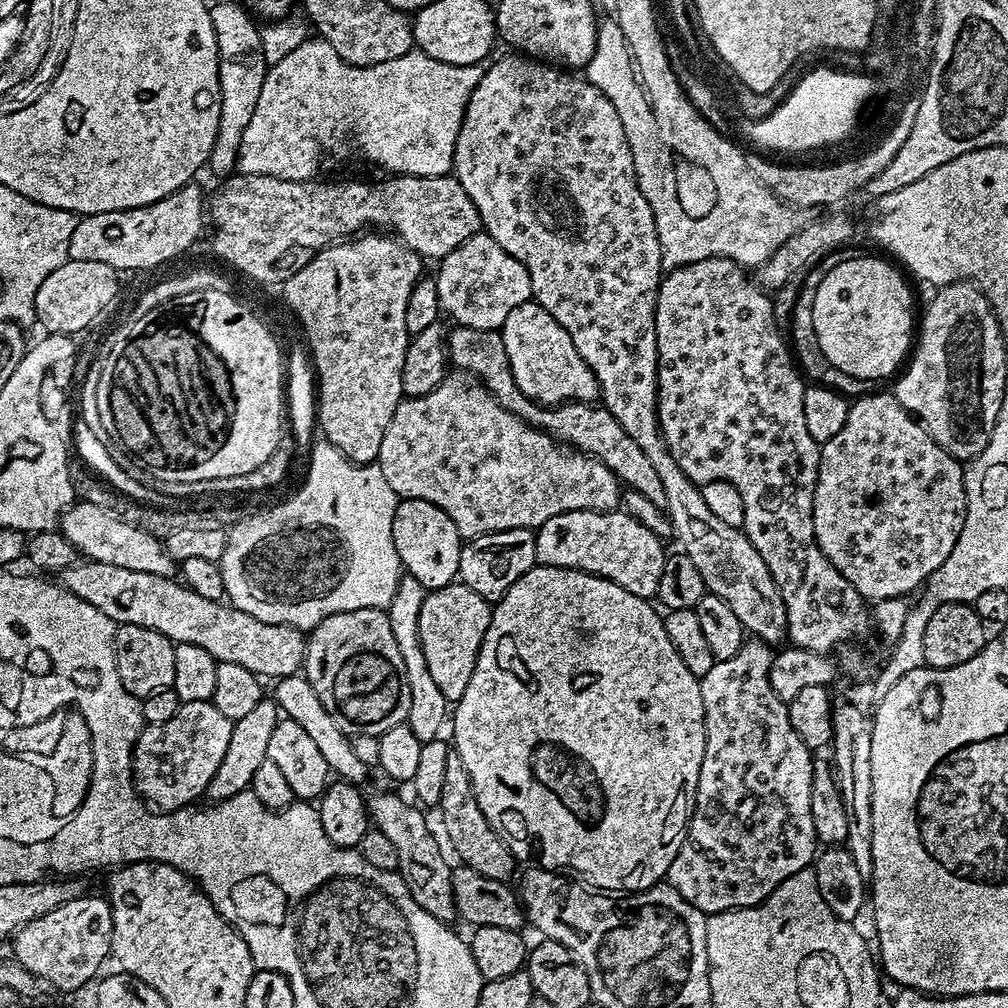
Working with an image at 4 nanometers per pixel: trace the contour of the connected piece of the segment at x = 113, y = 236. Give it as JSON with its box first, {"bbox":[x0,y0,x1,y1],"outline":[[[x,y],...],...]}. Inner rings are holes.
{"bbox":[68,183,206,270],"outline":[[[199,183],[185,184],[172,196],[154,202],[145,208],[127,208],[117,212],[103,212],[80,216],[70,236],[68,259],[78,262],[106,262],[106,266],[117,270],[123,268],[156,268],[175,256],[180,256],[200,236],[204,224],[206,228],[206,196],[200,193]]]}

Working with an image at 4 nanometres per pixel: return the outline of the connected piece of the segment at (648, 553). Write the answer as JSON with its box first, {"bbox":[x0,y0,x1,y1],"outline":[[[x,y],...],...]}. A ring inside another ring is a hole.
{"bbox":[536,510,666,598],"outline":[[[624,510],[615,512],[567,512],[550,518],[536,534],[536,563],[545,568],[577,568],[579,572],[590,572],[593,576],[604,576],[610,582],[630,590],[630,594],[645,598],[655,597],[658,578],[662,578],[662,566],[666,551],[661,537],[654,535],[642,522],[628,516]]]}

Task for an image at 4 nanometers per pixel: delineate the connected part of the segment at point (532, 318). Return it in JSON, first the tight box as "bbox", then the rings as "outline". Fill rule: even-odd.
{"bbox":[502,302,600,406],"outline":[[[529,302],[510,310],[502,335],[518,390],[537,404],[559,406],[565,402],[592,402],[599,397],[600,383],[590,366],[586,366],[582,354],[574,350],[567,330],[541,304]]]}

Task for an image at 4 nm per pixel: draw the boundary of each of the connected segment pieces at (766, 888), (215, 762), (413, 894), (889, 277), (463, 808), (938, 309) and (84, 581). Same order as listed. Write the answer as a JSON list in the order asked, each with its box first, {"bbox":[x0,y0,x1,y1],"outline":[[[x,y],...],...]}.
[{"bbox":[666,638,818,914],"outline":[[[755,638],[749,639],[738,654],[728,659],[717,661],[710,668],[709,673],[702,676],[700,689],[702,690],[702,702],[704,712],[704,725],[706,726],[706,750],[703,754],[702,770],[698,774],[698,786],[696,787],[696,799],[692,805],[692,818],[688,822],[688,830],[682,846],[670,862],[666,880],[671,887],[675,888],[686,902],[690,902],[698,911],[705,914],[718,912],[730,912],[733,908],[754,908],[757,904],[763,904],[764,899],[790,874],[798,874],[798,870],[809,867],[813,863],[818,852],[818,841],[814,822],[810,814],[810,798],[812,797],[813,786],[813,751],[808,748],[799,738],[790,722],[787,701],[778,698],[773,684],[769,680],[769,670],[772,665],[773,651],[769,645]]]},{"bbox":[132,700,233,813],"outline":[[[211,700],[186,702],[180,705],[178,714],[162,722],[162,726],[147,725],[132,748],[132,783],[137,793],[149,805],[175,813],[178,808],[189,807],[208,790],[210,778],[218,774],[222,758],[226,758],[226,746],[230,746],[233,721],[218,710]]]},{"bbox":[366,792,458,922],"outline":[[[376,792],[367,797],[366,803],[371,823],[382,834],[386,834],[386,838],[394,842],[394,850],[398,850],[398,871],[406,882],[406,890],[410,890],[410,898],[414,898],[414,902],[418,902],[426,914],[434,914],[434,918],[445,922],[455,921],[458,915],[452,885],[453,865],[448,864],[444,857],[442,844],[440,849],[439,842],[432,837],[423,814],[419,812],[421,809],[415,803],[407,804],[402,797],[392,792]]]},{"bbox":[814,254,913,380],"outline":[[[858,254],[853,260],[845,259],[822,278],[818,294],[814,294],[814,334],[818,334],[822,354],[838,370],[859,380],[880,380],[895,373],[913,347],[912,292],[907,282],[876,256]]]},{"bbox":[438,754,517,881],"outline":[[[450,754],[446,758],[446,774],[442,782],[442,798],[438,805],[440,820],[444,823],[444,832],[448,835],[447,847],[456,851],[461,865],[478,870],[478,874],[486,874],[486,878],[511,881],[517,875],[516,860],[507,848],[505,837],[495,832],[486,822],[486,814],[482,814],[482,806],[478,806],[478,798],[474,798],[474,786],[470,782],[470,774],[466,774],[466,766],[462,766],[462,758]]]},{"bbox":[894,282,992,462],"outline":[[[971,282],[946,284],[937,292],[940,293],[929,302],[928,309],[924,312],[924,321],[921,324],[919,321],[918,339],[915,341],[914,351],[906,367],[899,373],[900,381],[896,384],[894,395],[896,401],[924,425],[927,432],[934,438],[934,442],[942,446],[942,450],[950,453],[955,460],[971,462],[978,454],[982,454],[982,450],[986,450],[992,433],[986,430],[988,426],[984,422],[984,406],[982,406],[984,390],[982,390],[982,376],[980,376],[980,372],[984,372],[982,340],[976,342],[978,336],[974,326],[978,318],[984,318],[984,310],[992,310],[992,307],[980,289]]]},{"bbox":[58,558,306,678],"outline":[[[80,558],[62,569],[58,580],[72,596],[106,614],[117,626],[133,624],[158,630],[158,634],[166,634],[176,644],[202,646],[217,662],[238,662],[238,666],[246,666],[246,670],[261,678],[294,676],[301,671],[306,653],[306,636],[301,629],[258,622],[248,612],[194,594],[179,579]]]}]

